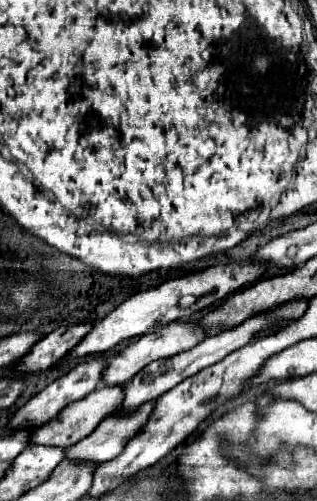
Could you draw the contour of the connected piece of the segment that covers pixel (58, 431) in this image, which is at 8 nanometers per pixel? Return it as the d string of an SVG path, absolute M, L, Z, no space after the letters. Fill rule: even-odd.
M101 386L97 390L93 390L91 394L87 394L85 398L71 402L67 408L63 408L61 414L57 414L55 418L51 418L49 422L45 422L43 426L39 426L35 430L35 438L31 438L31 442L35 444L49 444L49 446L61 446L61 448L69 448L75 442L83 440L87 434L91 434L91 430L95 430L95 426L107 418L111 412L115 412L121 404L123 404L123 386Z

